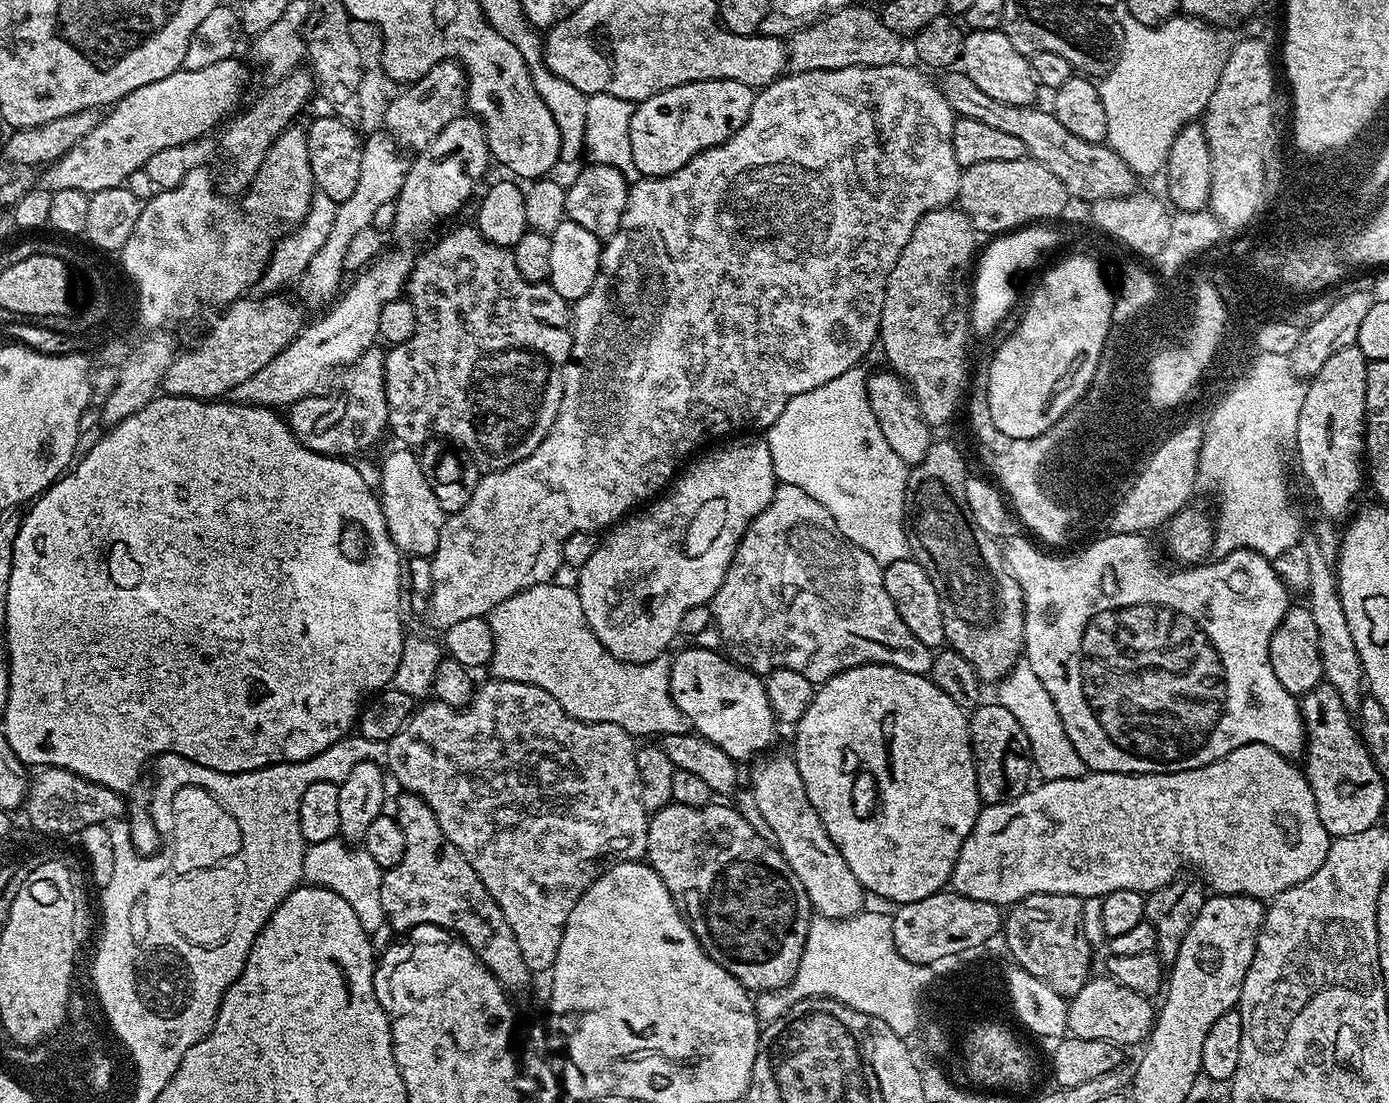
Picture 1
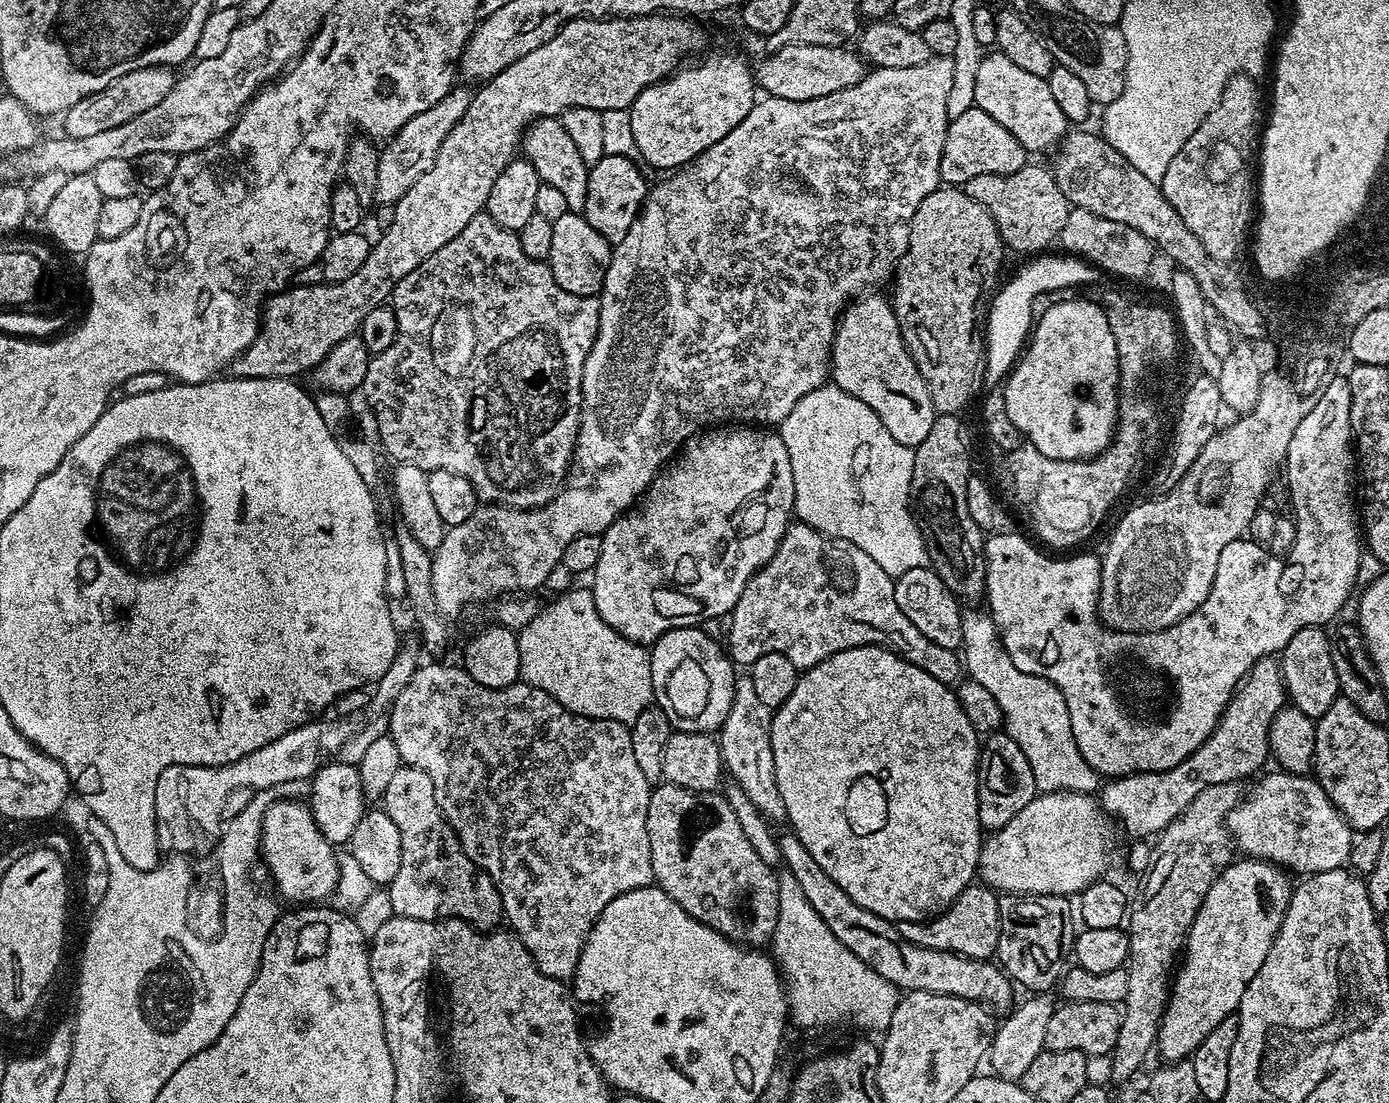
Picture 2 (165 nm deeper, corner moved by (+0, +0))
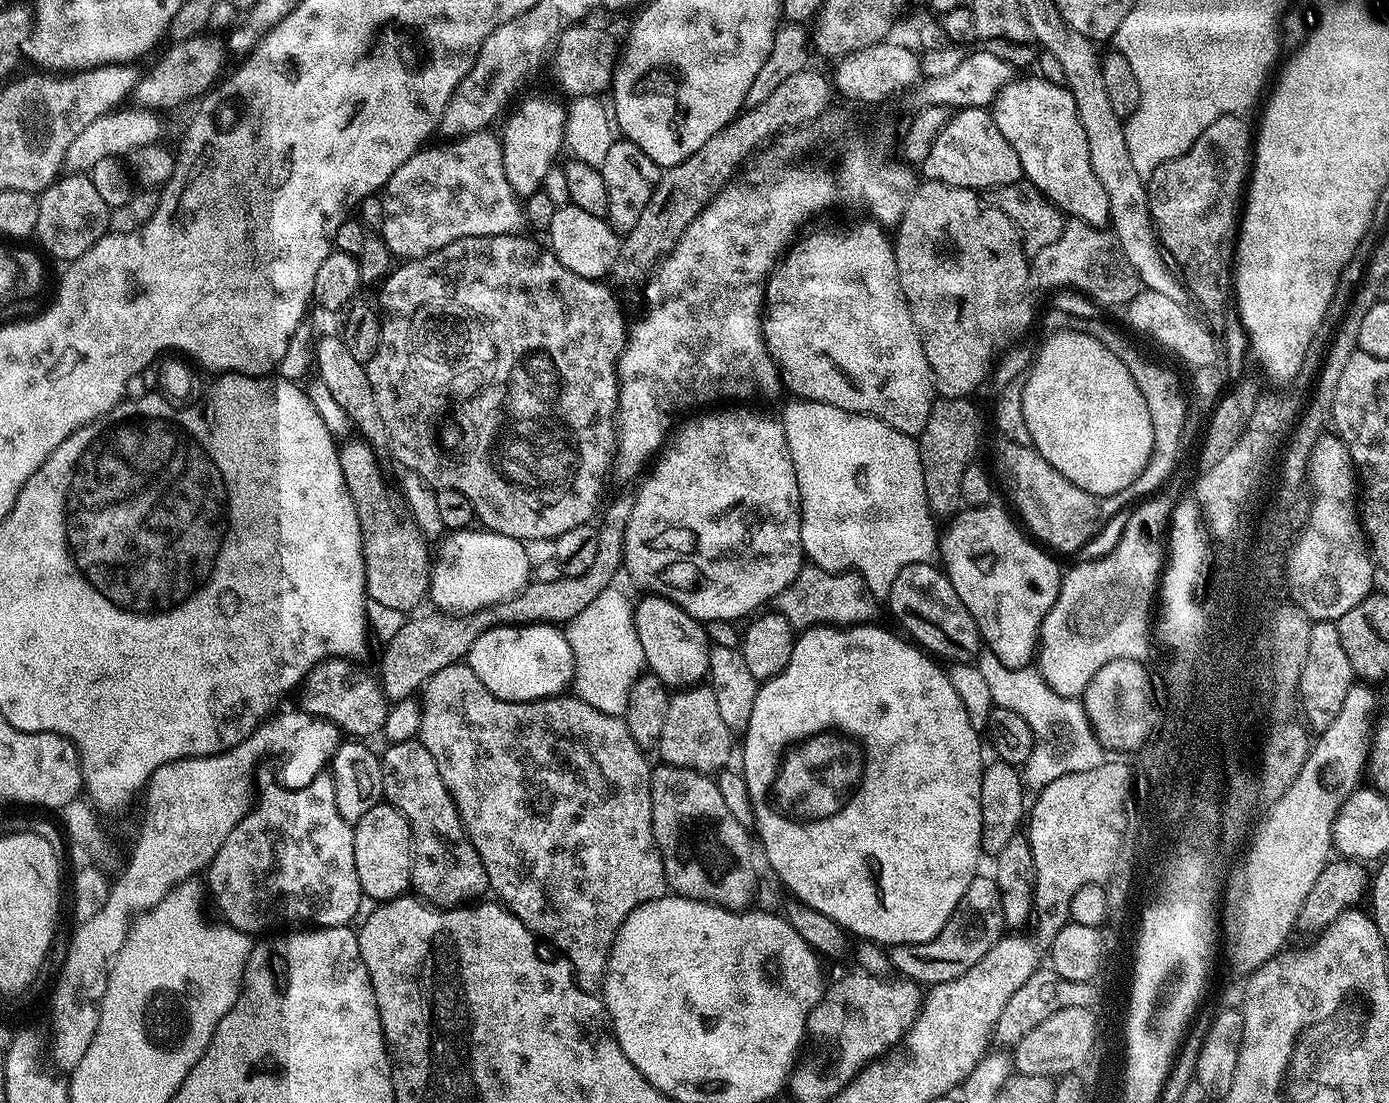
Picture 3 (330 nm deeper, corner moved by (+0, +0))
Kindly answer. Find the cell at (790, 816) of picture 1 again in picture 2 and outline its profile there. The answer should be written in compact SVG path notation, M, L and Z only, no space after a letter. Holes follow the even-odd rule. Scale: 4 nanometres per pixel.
M737 675L730 714L718 730L720 758L725 769L732 772L732 780L746 792L746 797L769 822L783 821L787 817L782 794L778 792L778 778L774 776L774 750L772 749L773 709L758 699L751 675Z

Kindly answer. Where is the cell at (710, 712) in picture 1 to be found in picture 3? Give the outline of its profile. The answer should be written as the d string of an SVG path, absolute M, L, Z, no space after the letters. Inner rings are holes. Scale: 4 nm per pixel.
M648 596L634 608L638 642L642 642L642 654L647 671L657 676L672 690L685 690L701 683L708 676L710 645L704 632L704 624L680 609L664 597Z

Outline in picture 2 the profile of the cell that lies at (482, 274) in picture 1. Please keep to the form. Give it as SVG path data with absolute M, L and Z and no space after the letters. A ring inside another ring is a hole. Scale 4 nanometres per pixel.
M487 211L479 212L456 237L450 238L442 250L434 250L426 262L414 266L402 282L396 284L390 303L398 318L398 334L387 350L375 353L368 361L362 393L368 399L368 408L376 419L376 432L384 448L401 464L413 464L433 472L439 468L454 470L466 477L476 489L484 490L493 484L496 488L520 488L535 480L548 480L569 471L574 460L576 431L580 428L580 383L586 354L594 346L600 321L600 301L596 296L570 294L554 278L552 265L530 258L522 250L517 233L506 230L490 218Z

